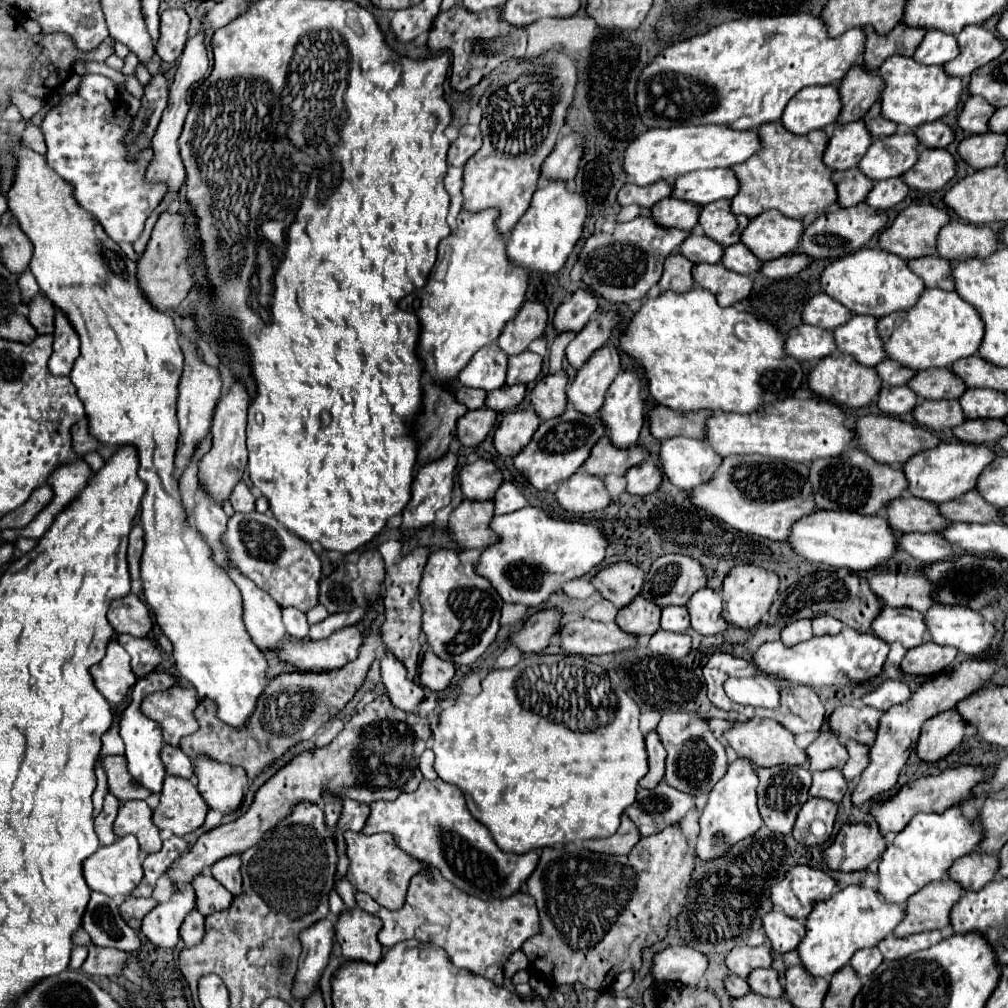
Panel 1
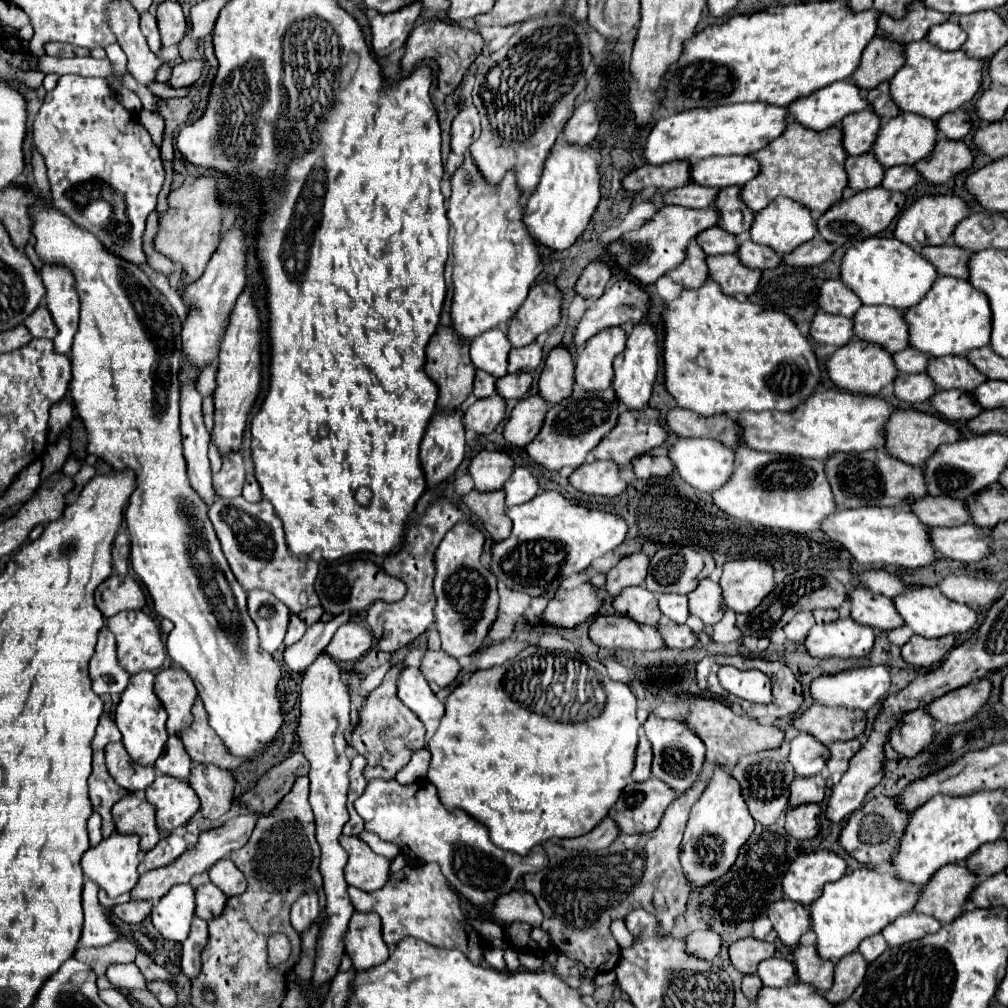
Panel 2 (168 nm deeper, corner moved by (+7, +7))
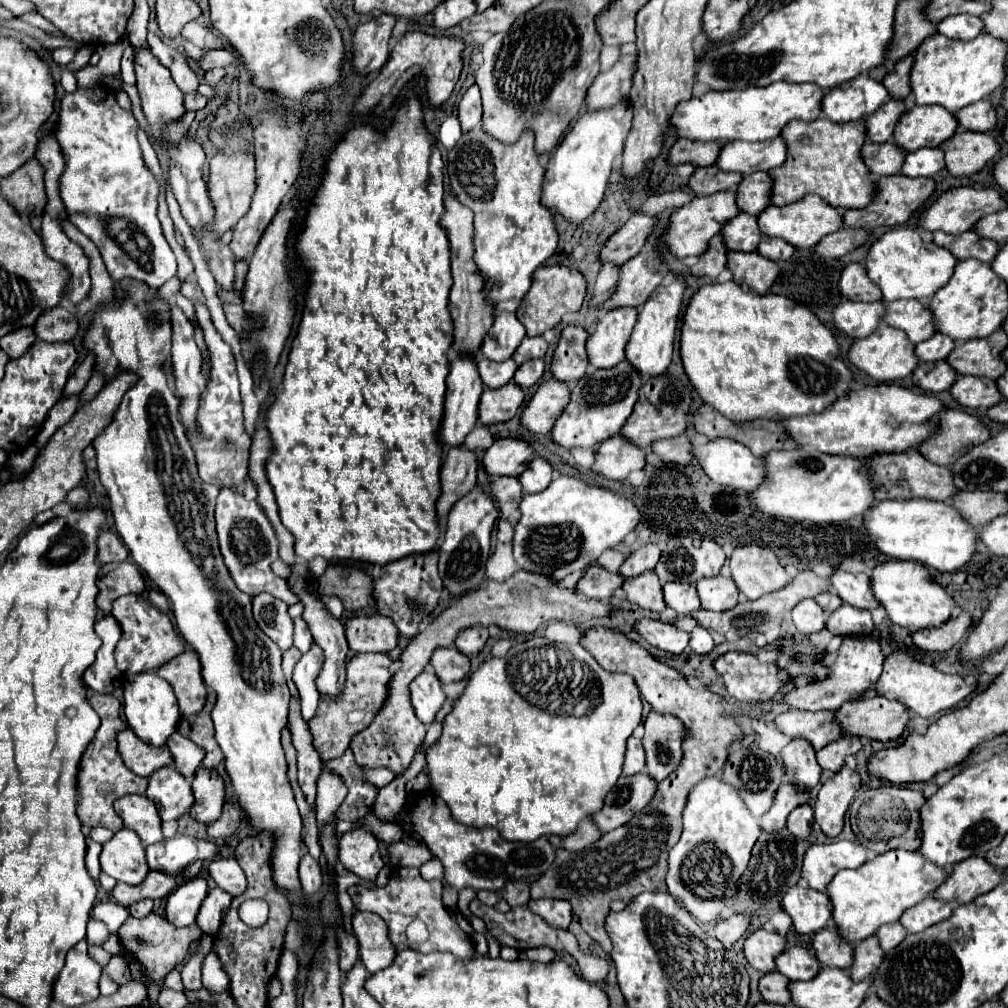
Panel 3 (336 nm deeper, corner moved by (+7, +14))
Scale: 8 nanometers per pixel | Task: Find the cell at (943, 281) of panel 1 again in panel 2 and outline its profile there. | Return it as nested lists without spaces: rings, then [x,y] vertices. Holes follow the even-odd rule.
[[[943,244],[943,246],[925,246],[921,254],[937,268],[941,276],[955,276],[955,278],[967,278],[969,268],[967,260],[971,260],[971,254],[965,248],[959,248],[957,244]]]

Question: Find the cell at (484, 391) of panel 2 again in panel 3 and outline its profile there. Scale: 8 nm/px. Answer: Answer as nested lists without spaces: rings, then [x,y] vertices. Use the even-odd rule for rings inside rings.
[[[481,357],[477,361],[477,369],[479,369],[483,385],[489,387],[489,389],[497,389],[497,387],[503,387],[505,383],[511,381],[513,373],[517,371],[517,365],[513,363],[513,359],[495,363],[495,361],[489,361],[489,359]]]

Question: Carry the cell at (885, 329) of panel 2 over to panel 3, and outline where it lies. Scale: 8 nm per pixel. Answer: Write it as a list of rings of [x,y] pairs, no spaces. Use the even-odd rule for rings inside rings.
[[[899,299],[893,303],[885,303],[885,313],[881,317],[881,323],[905,331],[911,343],[921,343],[935,335],[931,311],[917,299],[913,301]]]

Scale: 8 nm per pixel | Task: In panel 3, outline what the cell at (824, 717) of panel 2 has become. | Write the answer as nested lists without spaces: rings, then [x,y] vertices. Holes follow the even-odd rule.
[[[787,709],[775,717],[775,725],[789,739],[805,737],[817,751],[827,743],[843,737],[843,729],[835,721],[835,713],[829,709],[821,709],[815,713],[803,709]]]

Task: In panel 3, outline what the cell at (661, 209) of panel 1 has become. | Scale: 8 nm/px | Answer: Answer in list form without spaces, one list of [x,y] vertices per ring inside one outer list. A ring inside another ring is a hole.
[[[711,165],[711,167],[695,169],[687,187],[695,195],[713,195],[719,191],[735,189],[739,185],[739,181],[741,181],[739,173],[723,173],[721,169],[715,169],[715,165]]]

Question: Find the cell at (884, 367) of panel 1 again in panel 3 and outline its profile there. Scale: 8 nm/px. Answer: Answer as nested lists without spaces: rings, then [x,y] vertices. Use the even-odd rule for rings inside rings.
[[[935,333],[931,339],[915,345],[915,355],[917,355],[919,361],[925,361],[925,363],[927,361],[941,361],[941,359],[947,357],[947,351],[951,351],[953,347],[955,347],[955,343],[949,337]]]

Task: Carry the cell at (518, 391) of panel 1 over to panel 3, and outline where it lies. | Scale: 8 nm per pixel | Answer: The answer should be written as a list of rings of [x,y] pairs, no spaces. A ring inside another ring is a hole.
[[[543,359],[527,361],[527,363],[523,363],[523,365],[515,371],[513,381],[515,381],[519,387],[527,389],[527,387],[531,387],[531,385],[535,385],[535,383],[539,381],[539,377],[543,375],[543,369],[545,369]]]

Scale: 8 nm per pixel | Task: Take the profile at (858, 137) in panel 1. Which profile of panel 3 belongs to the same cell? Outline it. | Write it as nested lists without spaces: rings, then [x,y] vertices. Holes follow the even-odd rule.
[[[885,101],[875,113],[867,115],[865,127],[867,127],[867,139],[873,143],[885,143],[891,139],[891,129],[895,127],[895,121],[899,121],[899,113],[903,113],[905,105],[903,101]]]

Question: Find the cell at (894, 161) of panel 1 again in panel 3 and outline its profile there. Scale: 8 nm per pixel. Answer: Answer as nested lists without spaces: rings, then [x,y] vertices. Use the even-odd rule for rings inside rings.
[[[915,105],[901,115],[893,131],[893,141],[903,151],[939,147],[955,133],[957,125],[955,115],[941,105]]]

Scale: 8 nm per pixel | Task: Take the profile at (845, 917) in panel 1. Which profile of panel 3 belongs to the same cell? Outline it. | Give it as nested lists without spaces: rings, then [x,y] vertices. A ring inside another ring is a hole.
[[[887,851],[877,855],[873,861],[857,869],[839,871],[831,883],[827,885],[829,901],[831,901],[831,919],[839,931],[839,935],[849,941],[857,943],[865,937],[873,935],[879,925],[899,921],[901,913],[919,901],[923,901],[931,891],[935,891],[943,879],[947,877],[945,869],[931,865],[923,855],[917,851]]]

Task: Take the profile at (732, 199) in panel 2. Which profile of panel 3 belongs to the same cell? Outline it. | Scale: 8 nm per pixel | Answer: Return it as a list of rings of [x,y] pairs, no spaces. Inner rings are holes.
[[[751,173],[737,187],[737,207],[743,213],[757,217],[769,205],[771,179],[767,173]]]

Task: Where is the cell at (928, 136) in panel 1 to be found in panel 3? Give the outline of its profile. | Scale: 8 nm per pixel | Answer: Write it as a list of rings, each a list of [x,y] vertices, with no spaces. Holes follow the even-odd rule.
[[[983,99],[963,107],[955,117],[965,131],[989,131],[997,123],[995,109],[991,107],[989,101],[983,101]]]

